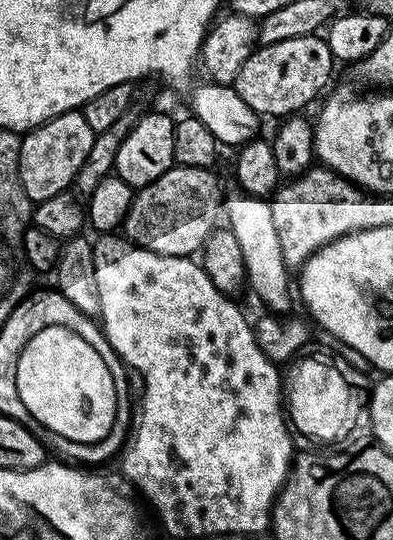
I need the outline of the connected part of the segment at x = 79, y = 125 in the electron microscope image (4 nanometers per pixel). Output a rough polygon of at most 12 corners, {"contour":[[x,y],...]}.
{"contour":[[81,109],[22,134],[20,184],[37,204],[73,187],[94,136]]}

